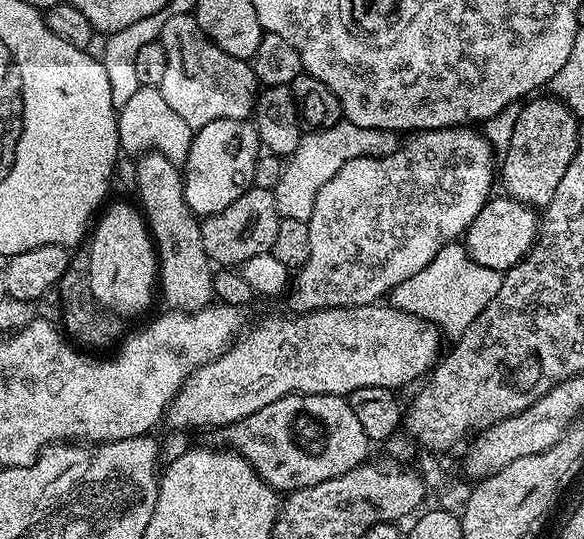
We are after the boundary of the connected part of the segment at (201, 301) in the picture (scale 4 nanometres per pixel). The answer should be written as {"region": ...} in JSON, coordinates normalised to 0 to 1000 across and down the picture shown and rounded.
{"region":[[[248,282],[236,293],[231,306],[231,351],[238,356],[236,386],[245,397],[252,423],[259,429],[259,445],[265,451],[269,471],[269,521],[276,531],[276,551],[288,558],[288,568],[307,577],[351,573],[363,564],[361,542],[372,536],[372,521],[365,512],[365,488],[351,473],[351,458],[344,451],[344,410],[334,393],[317,377],[313,360],[313,325],[305,304],[267,282]]]}

